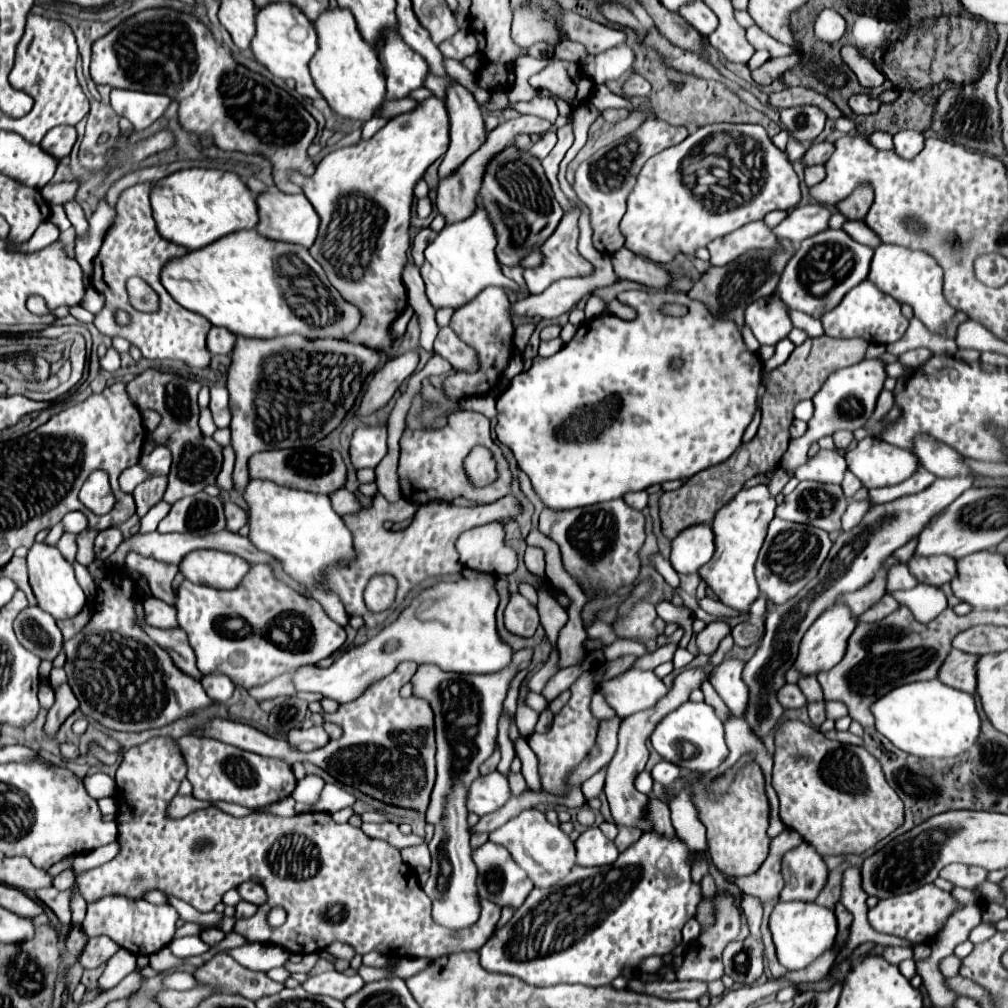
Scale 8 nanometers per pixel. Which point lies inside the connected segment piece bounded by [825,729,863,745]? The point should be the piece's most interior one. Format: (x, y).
(844, 736)

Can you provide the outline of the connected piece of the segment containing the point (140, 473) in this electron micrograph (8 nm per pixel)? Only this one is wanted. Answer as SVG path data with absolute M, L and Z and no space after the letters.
M133 465L133 467L125 469L125 473L121 473L121 477L119 477L119 487L121 487L125 493L133 493L133 489L135 489L141 481L145 481L145 479L147 479L145 471L139 469L139 465Z

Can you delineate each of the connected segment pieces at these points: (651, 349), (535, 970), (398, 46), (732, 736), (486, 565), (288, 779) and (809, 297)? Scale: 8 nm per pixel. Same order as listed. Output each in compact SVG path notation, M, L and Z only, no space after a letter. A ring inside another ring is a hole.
M627 291L626 294L620 293L617 299L637 311L637 317L633 321L623 321L615 315L605 313L605 315L599 315L591 321L581 323L575 337L559 353L555 353L553 357L547 357L547 359L535 357L533 367L529 371L519 373L517 377L513 377L509 389L497 399L497 413L499 413L499 421L495 425L497 439L499 439L499 443L507 445L513 451L519 469L523 469L523 473L527 473L527 477L531 479L533 491L543 501L543 505L553 509L553 511L577 509L577 507L585 507L585 505L595 505L595 503L619 499L625 493L643 491L655 483L665 483L665 481L673 481L673 479L689 479L695 473L699 473L711 465L723 463L741 445L741 437L743 437L747 425L751 423L753 413L755 413L755 399L757 399L757 389L761 383L763 365L755 353L747 351L747 347L741 339L741 333L733 321L713 319L713 315L709 313L709 309L703 303L689 299L685 293ZM663 303L687 305L689 313L683 317L665 315L661 309ZM673 357L681 357L685 361L685 365L679 371L669 369L669 361Z
M649 831L643 833L639 841L635 841L633 845L629 845L615 863L611 865L601 865L601 867L581 867L581 865L573 865L573 869L557 883L551 885L551 889L533 889L529 893L529 897L525 899L525 903L521 907L515 909L513 917L495 929L495 933L491 935L491 939L481 947L479 955L481 955L481 965L487 971L493 973L505 973L505 975L513 975L519 977L521 981L529 983L529 985L537 985L537 987L549 987L549 985L559 985L559 983L581 983L581 985L611 985L611 981L619 975L623 975L623 971L627 967L631 969L639 969L641 961L651 957L651 955L667 955L671 953L679 943L681 943L681 929L685 925L687 919L695 917L697 913L697 905L701 901L701 885L695 883L691 879L691 849L687 847L687 843L679 837L679 835L671 835L665 837L661 833Z
M391 35L383 41L377 53L387 77L387 101L409 97L411 91L423 87L429 75L429 65L421 55L413 53L401 37Z
M733 713L725 719L725 739L727 739L727 743L729 743L731 753L729 753L729 757L723 761L723 765L717 769L717 773L727 771L731 765L735 765L735 761L737 761L741 755L753 753L755 759L757 759L757 763L761 765L765 777L765 784L769 787L772 781L773 761L771 761L771 757L767 755L763 743L751 733L749 725L747 725L743 719L735 717Z
M479 525L457 537L457 553L463 567L479 573L509 575L517 569L515 551L505 545L503 525Z
M181 737L175 741L185 765L187 779L193 785L193 797L201 801L231 801L245 805L249 809L257 809L269 803L275 803L295 789L295 777L287 763L277 759L267 759L249 751L241 751L233 745L225 745L217 739L201 739L201 737Z
M825 229L799 243L795 255L789 259L780 277L777 293L791 309L803 311L815 319L821 319L827 311L835 309L847 291L867 279L873 249L853 241L845 231ZM798 273L803 273L803 285Z

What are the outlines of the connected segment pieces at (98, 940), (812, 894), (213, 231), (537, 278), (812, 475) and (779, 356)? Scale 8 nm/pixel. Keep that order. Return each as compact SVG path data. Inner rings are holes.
M101 935L101 937L91 937L91 939L87 941L87 945L85 945L79 961L81 961L81 965L83 965L85 969L95 969L95 967L107 963L117 951L119 951L119 945L117 945L113 939L105 937L105 935Z
M803 841L783 855L781 875L785 885L779 901L815 901L827 881L827 871L817 849Z
M181 169L159 179L151 189L151 207L161 237L189 251L201 249L223 235L255 229L259 221L255 195L247 185L235 173L221 175L217 169Z
M565 213L559 227L555 229L555 233L543 243L543 263L539 267L533 269L523 269L523 279L525 285L529 289L529 293L541 293L543 289L547 289L553 281L563 279L563 277L583 277L591 273L591 263L579 255L577 251L577 237L579 237L579 229L577 229L577 213Z
M821 449L805 465L795 469L795 477L799 481L811 479L811 481L819 481L819 483L841 485L841 481L845 477L845 471L847 471L847 465L845 465L845 459L843 459L841 453Z
M781 339L781 341L775 345L775 355L765 363L765 371L771 371L771 369L783 365L783 363L789 359L789 355L791 355L793 349L795 349L795 345L793 345L789 339Z

